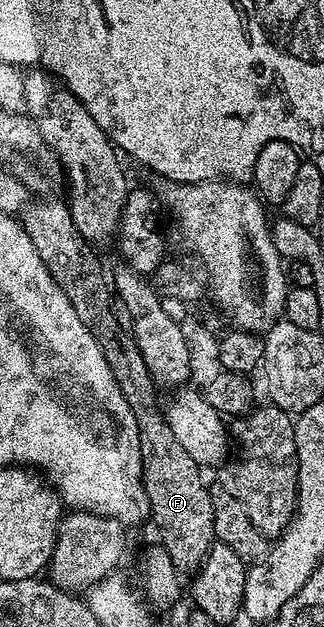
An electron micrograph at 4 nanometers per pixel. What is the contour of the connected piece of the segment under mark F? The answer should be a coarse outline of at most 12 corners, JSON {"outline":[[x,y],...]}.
{"outline":[[69,203],[21,213],[132,406],[149,519],[179,573],[216,540],[203,469],[120,330],[108,272]]}

